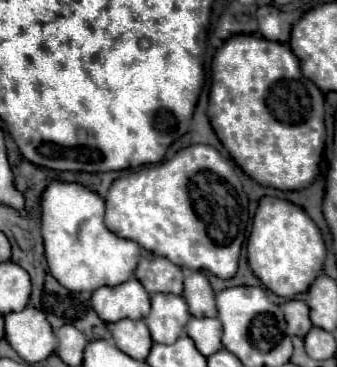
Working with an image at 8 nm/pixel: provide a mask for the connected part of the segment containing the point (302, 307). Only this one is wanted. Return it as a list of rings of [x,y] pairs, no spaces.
[[[290,300],[282,304],[282,312],[288,322],[288,330],[294,336],[306,336],[306,332],[312,328],[310,316],[308,316],[308,306],[302,300]]]

